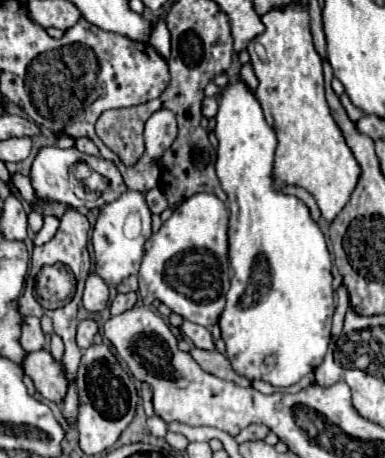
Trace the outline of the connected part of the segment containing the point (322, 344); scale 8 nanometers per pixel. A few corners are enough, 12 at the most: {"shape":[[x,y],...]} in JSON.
{"shape":[[231,81],[215,115],[229,197],[233,369],[277,387],[331,341],[333,275],[275,131]]}

